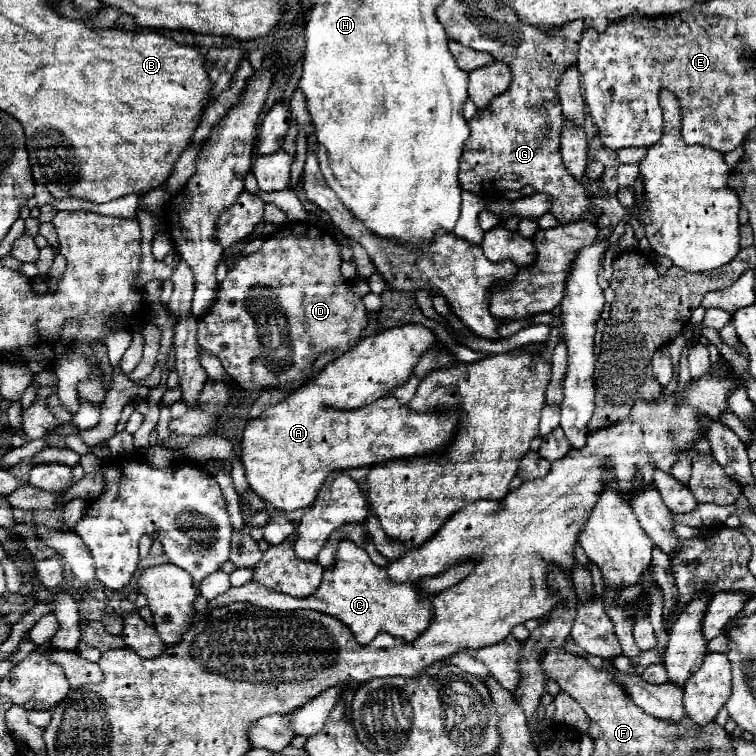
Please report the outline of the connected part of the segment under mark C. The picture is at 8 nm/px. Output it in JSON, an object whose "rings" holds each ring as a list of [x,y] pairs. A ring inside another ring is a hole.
{"rings":[[[348,539],[338,543],[336,561],[324,569],[324,581],[318,591],[308,599],[288,599],[288,609],[312,609],[332,615],[346,623],[356,641],[362,645],[372,641],[380,631],[412,641],[428,627],[432,619],[430,599],[422,599],[420,593],[416,593],[416,589],[408,583],[392,583],[386,569],[374,565],[368,553]]]}

